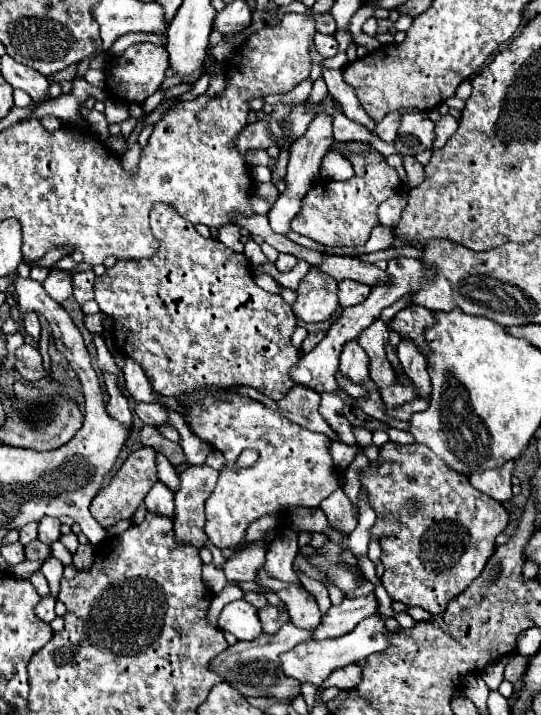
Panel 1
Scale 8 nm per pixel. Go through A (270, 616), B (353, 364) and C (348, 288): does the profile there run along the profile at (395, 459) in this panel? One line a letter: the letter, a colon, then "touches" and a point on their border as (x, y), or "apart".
A: apart
B: apart
C: apart

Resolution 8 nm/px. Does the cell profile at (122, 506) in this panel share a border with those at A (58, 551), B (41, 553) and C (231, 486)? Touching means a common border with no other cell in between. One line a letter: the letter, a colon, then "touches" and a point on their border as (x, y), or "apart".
A: apart
B: apart
C: apart

